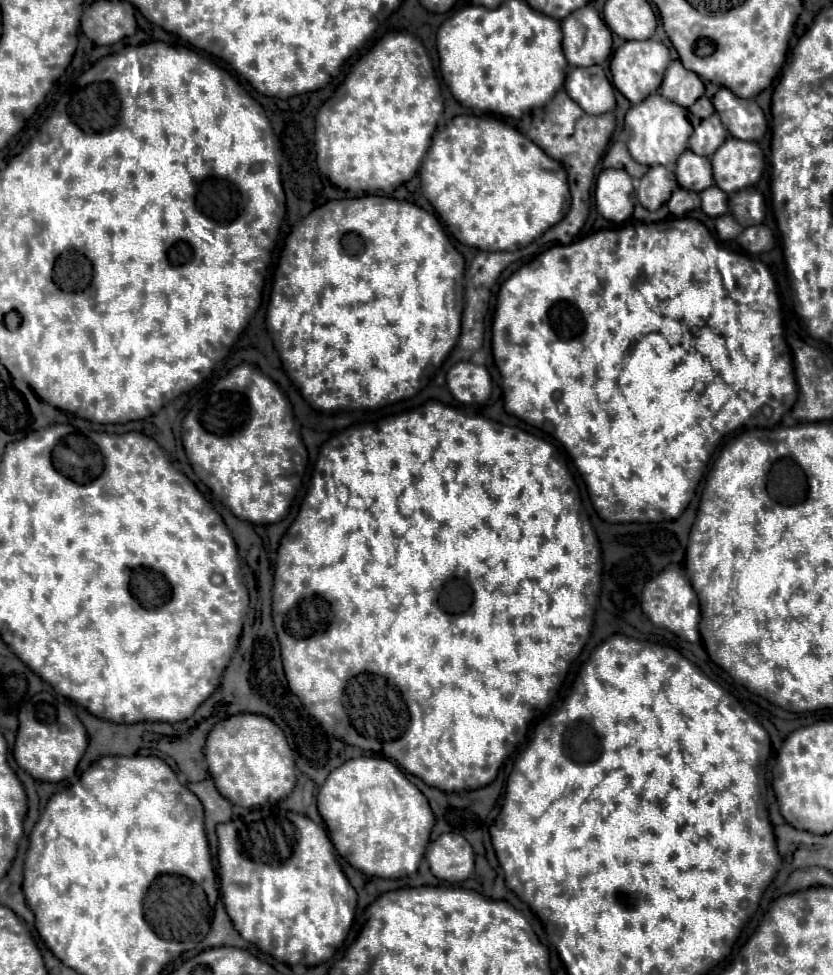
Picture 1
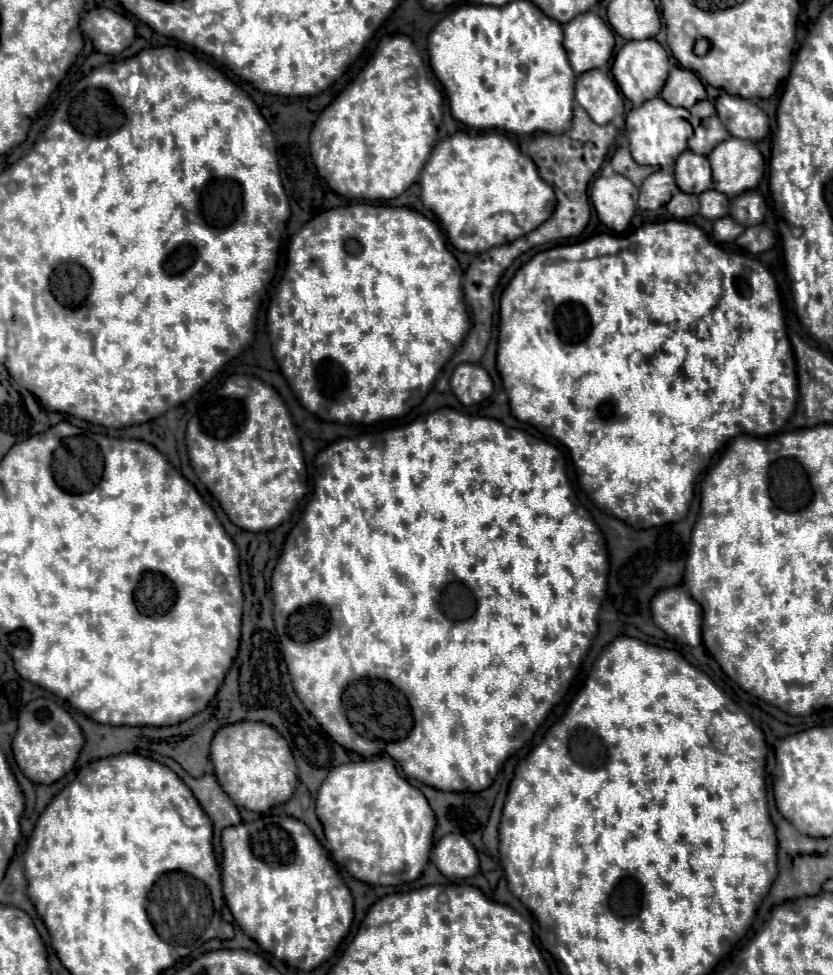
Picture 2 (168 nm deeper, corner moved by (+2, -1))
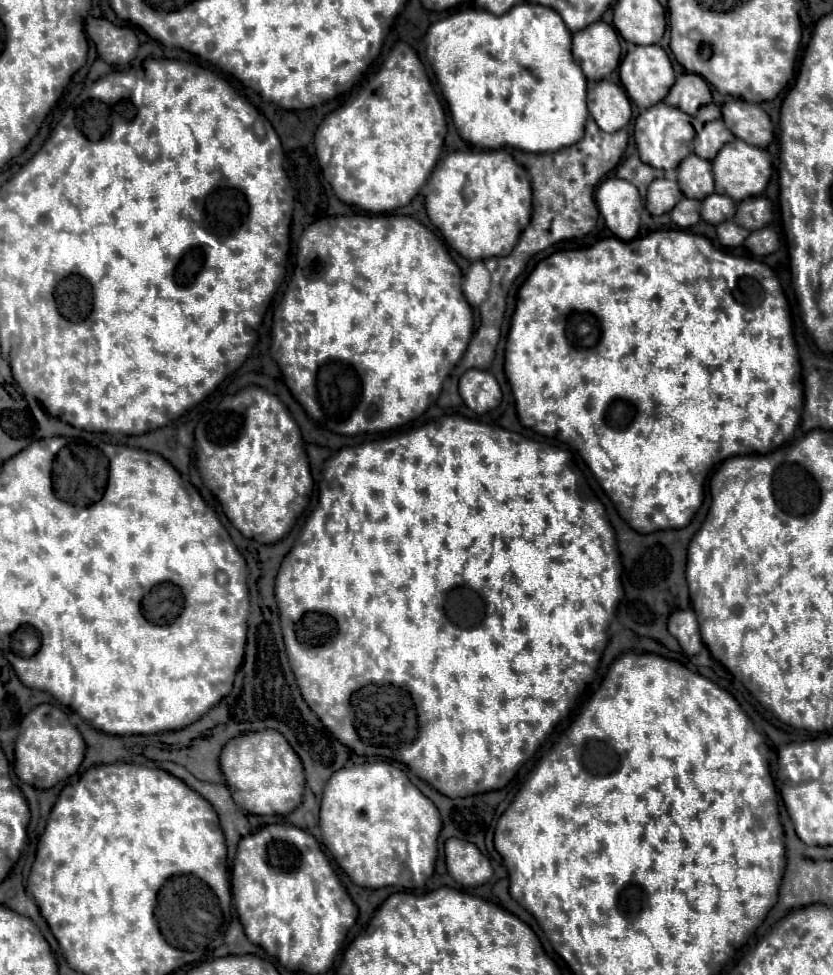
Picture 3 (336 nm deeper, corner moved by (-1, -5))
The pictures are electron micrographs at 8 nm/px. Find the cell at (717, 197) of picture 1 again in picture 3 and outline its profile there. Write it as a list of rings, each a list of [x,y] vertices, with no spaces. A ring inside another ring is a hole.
[[[713,193],[709,195],[705,201],[702,201],[701,218],[711,225],[719,225],[723,221],[733,219],[735,215],[735,201],[731,201],[731,197],[727,195],[719,195]]]

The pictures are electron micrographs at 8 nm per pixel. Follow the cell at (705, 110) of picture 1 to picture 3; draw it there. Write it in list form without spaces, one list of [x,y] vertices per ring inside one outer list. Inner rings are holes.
[[[709,103],[705,105],[703,109],[699,109],[699,113],[695,115],[701,123],[707,123],[707,121],[715,121],[715,119],[721,119],[721,109],[715,105],[715,103]]]

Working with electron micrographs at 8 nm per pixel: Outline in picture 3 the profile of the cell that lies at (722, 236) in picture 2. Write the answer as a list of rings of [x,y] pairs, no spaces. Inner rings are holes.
[[[725,221],[723,225],[717,225],[717,239],[723,247],[739,247],[747,235],[749,231],[733,221]]]

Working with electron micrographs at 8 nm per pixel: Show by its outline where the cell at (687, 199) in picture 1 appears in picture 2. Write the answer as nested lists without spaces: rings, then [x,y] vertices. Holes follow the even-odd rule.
[[[678,191],[666,205],[668,213],[674,215],[676,219],[688,219],[692,215],[698,213],[698,197],[696,195],[688,195],[688,193],[682,193]]]

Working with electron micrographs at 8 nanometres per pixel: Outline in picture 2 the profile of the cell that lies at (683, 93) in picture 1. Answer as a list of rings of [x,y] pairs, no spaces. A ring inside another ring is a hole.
[[[674,67],[668,75],[668,81],[666,81],[660,97],[674,107],[690,109],[694,103],[706,99],[706,89],[692,71]]]

